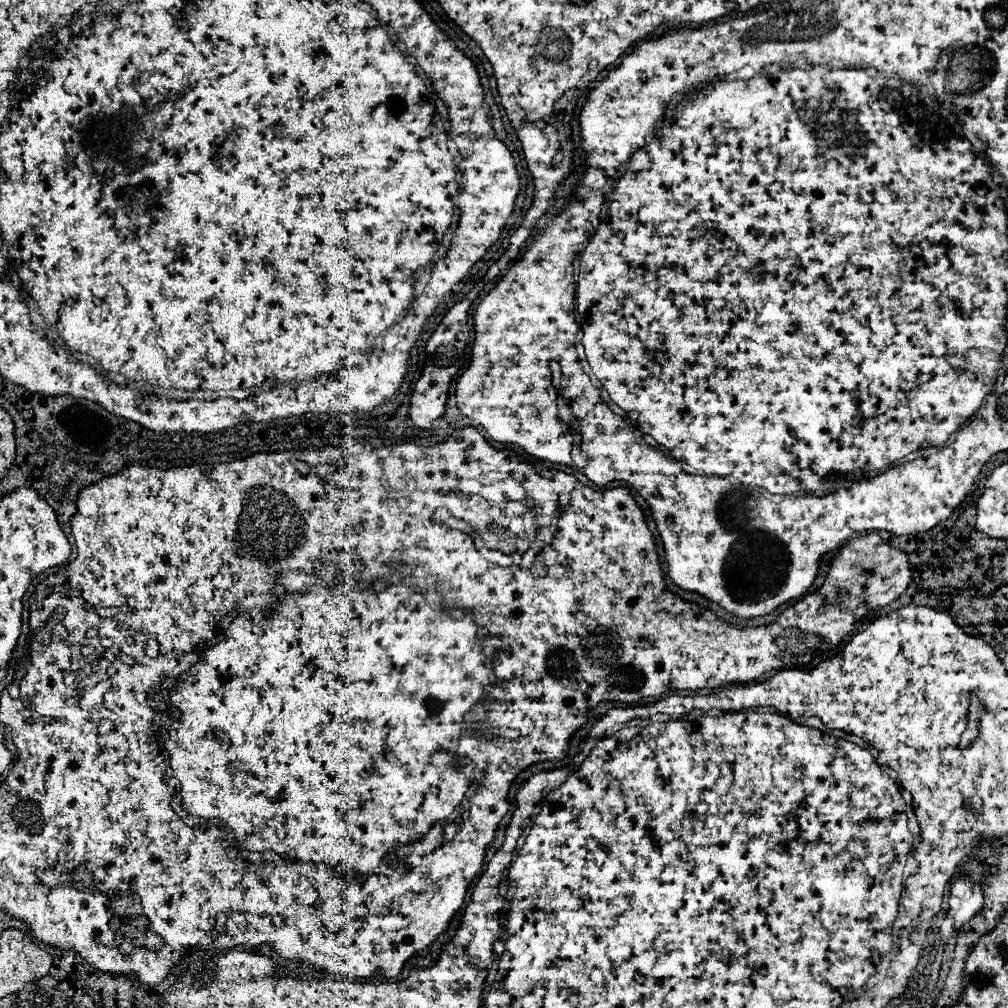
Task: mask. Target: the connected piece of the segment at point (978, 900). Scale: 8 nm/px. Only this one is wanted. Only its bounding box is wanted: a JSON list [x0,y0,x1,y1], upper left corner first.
[948,879,982,933]

